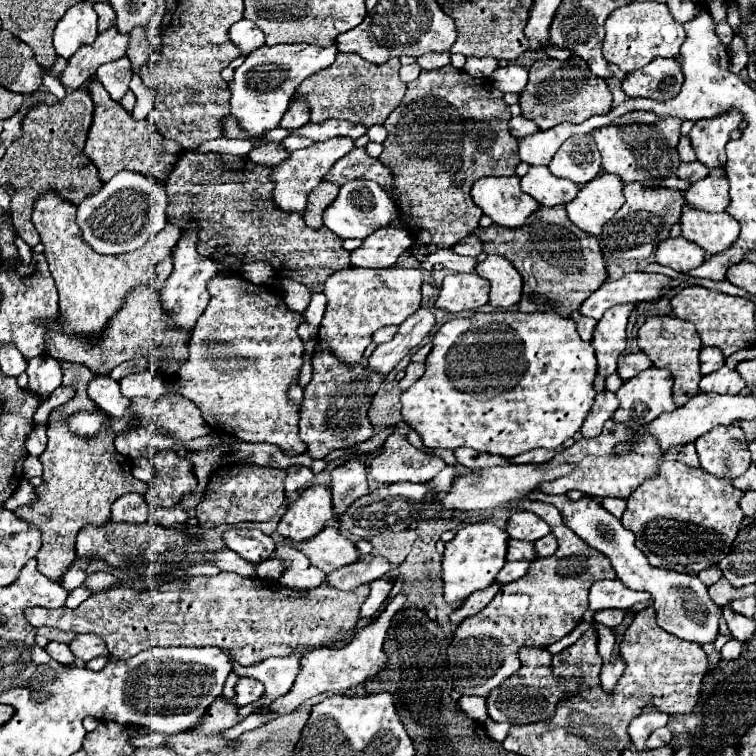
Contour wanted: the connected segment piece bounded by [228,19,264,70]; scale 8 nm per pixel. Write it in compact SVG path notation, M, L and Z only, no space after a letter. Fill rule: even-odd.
M240 19L238 23L234 23L230 27L230 31L228 31L228 37L242 51L242 55L229 65L234 70L244 62L245 55L256 51L256 49L260 49L264 45L264 33L252 21L248 21L248 19Z

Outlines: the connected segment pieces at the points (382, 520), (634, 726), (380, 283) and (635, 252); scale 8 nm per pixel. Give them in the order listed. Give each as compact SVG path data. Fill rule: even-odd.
M446 465L444 471L440 471L430 485L416 485L416 483L390 483L386 487L380 487L360 499L356 499L356 503L352 503L352 507L348 507L348 511L344 511L344 515L338 515L338 525L340 531L348 531L356 537L374 537L374 535L382 535L388 531L402 531L406 527L410 527L410 523L420 521L420 519L432 519L432 517L452 517L454 511L444 509L442 505L438 505L434 501L436 491L448 491L452 485L452 479L458 475L458 467L454 465ZM426 493L430 493L432 497L426 499Z
M648 703L644 707L644 711L632 719L632 723L628 725L628 735L632 737L634 745L638 749L642 749L642 745L646 743L648 735L658 729L658 727L664 727L668 723L668 715L666 713L660 713L654 709L654 703Z
M346 267L346 271L336 271L324 283L324 295L328 299L322 325L318 331L318 345L328 347L336 359L342 363L358 363L364 349L372 343L372 333L384 325L400 325L406 317L420 309L420 285L424 283L422 269L402 269L402 267L384 267L384 269L364 269L364 267Z
M636 181L624 185L624 199L624 205L616 211L612 221L604 225L598 239L606 263L612 259L648 259L658 243L670 237L670 227L680 219L680 209L684 205L684 197L678 189L644 187Z

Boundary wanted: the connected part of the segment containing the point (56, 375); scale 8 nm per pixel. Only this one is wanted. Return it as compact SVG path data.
M42 355L42 357L36 357L28 363L28 389L38 393L42 399L48 399L50 393L60 387L60 381L62 381L62 369L58 365L56 359L48 357L48 355Z

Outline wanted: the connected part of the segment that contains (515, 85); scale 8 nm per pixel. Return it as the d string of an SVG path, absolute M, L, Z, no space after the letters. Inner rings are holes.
M508 63L506 67L498 67L492 73L492 85L498 87L502 93L520 93L528 83L526 67L518 63Z

